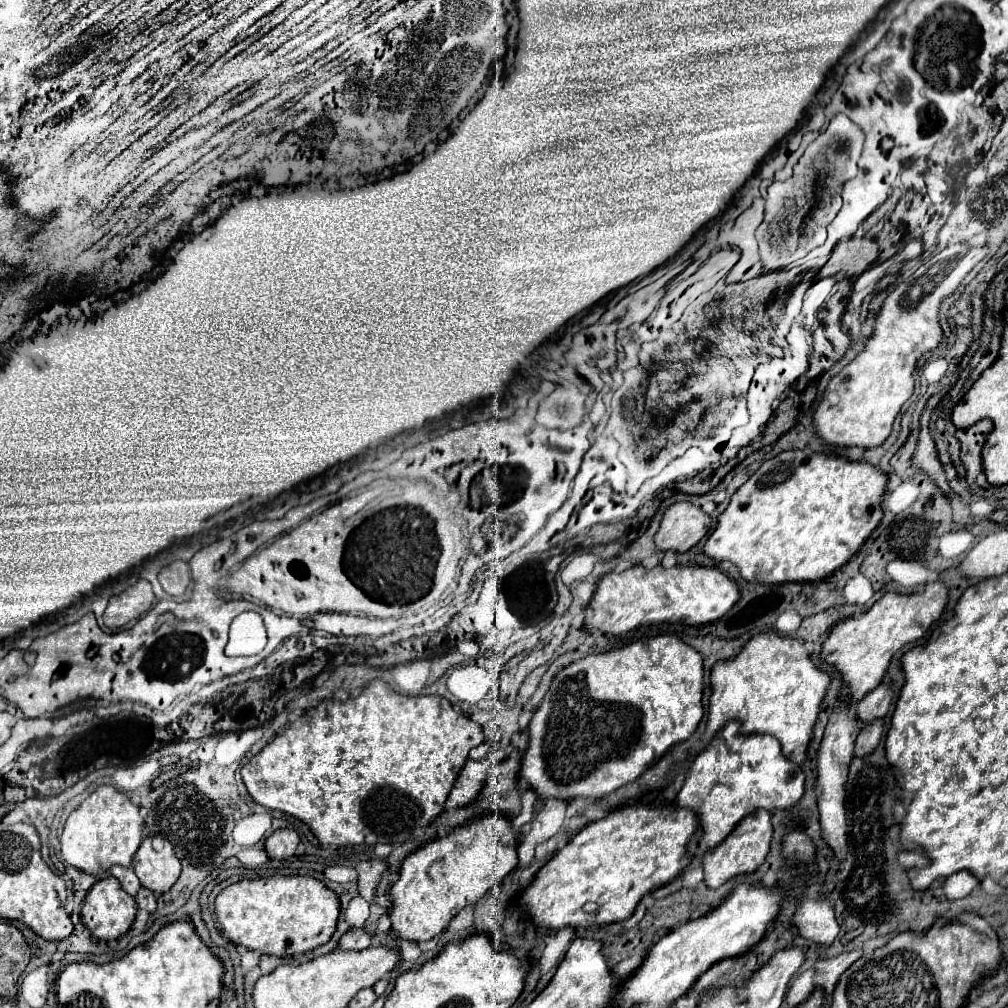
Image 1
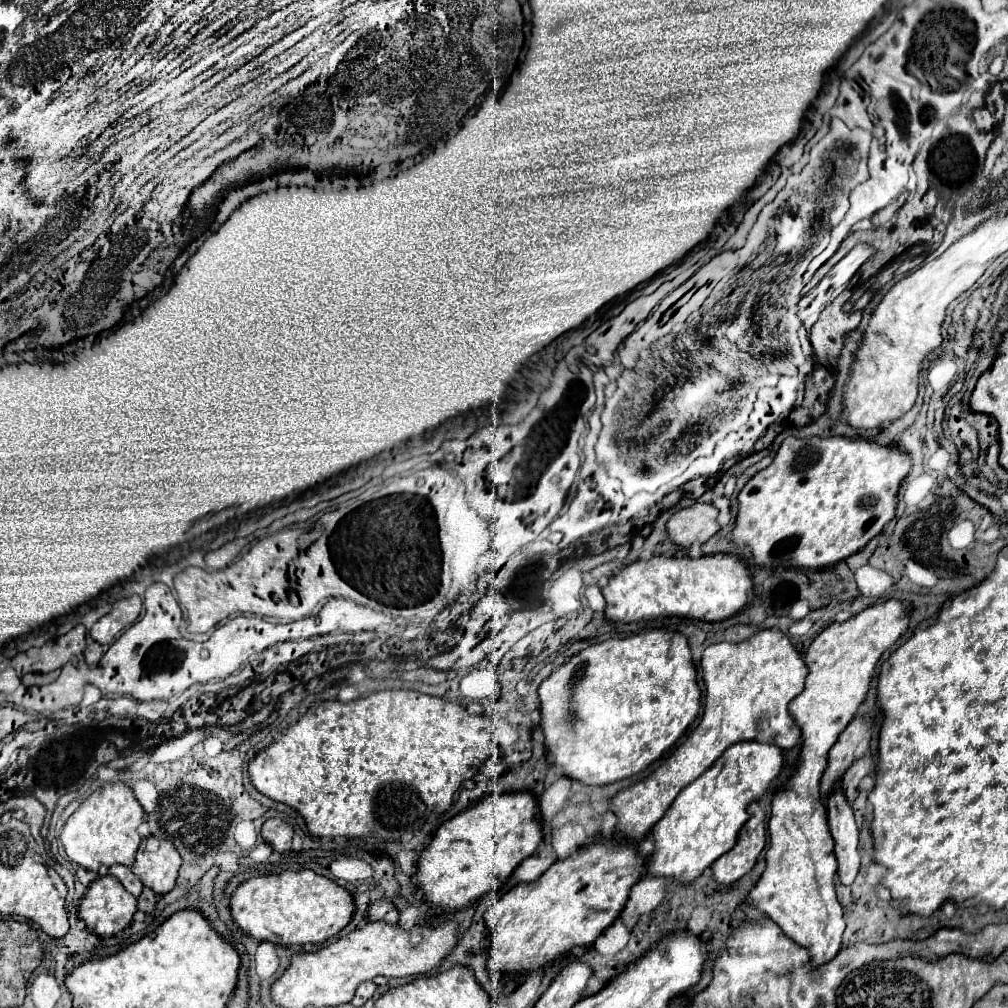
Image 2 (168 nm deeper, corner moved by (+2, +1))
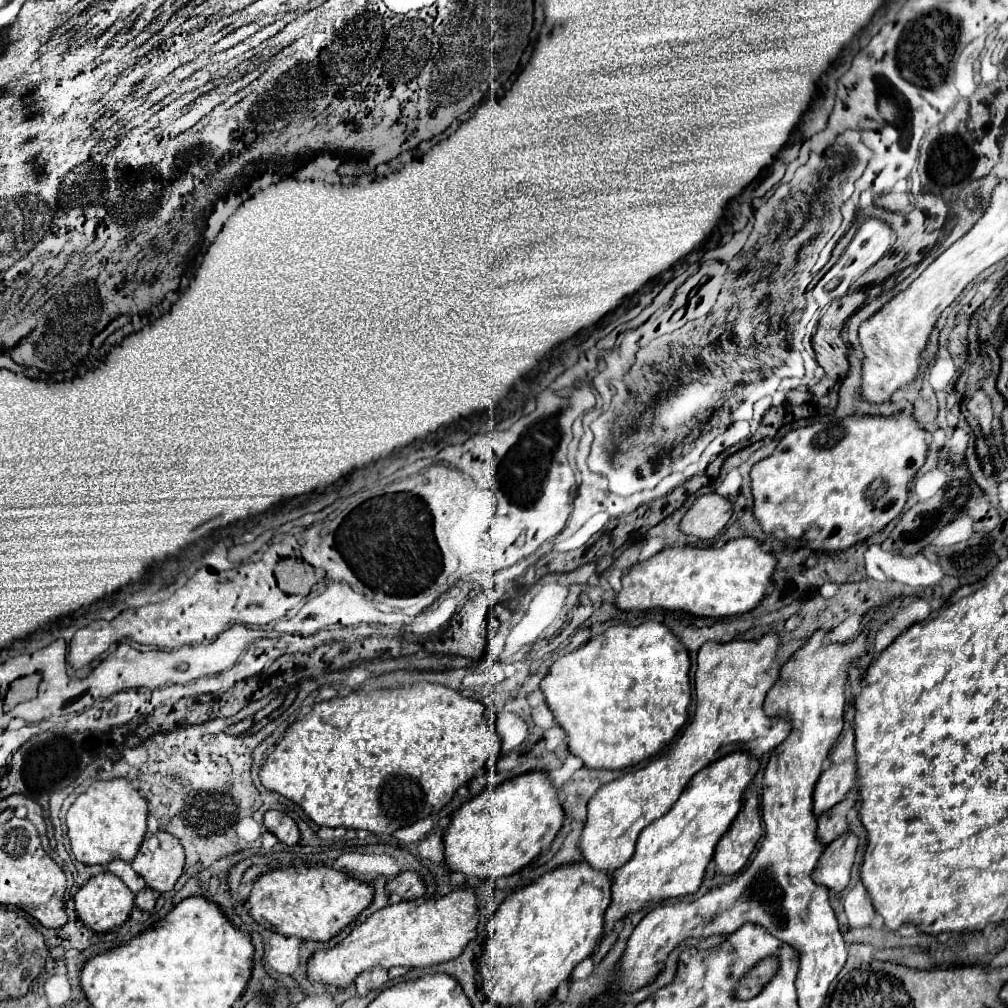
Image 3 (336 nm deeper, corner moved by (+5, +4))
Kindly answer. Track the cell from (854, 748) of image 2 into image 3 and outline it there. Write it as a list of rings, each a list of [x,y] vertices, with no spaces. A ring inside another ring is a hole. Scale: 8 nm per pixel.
[[[846,759],[844,763],[832,763],[818,779],[814,791],[814,813],[820,815],[832,805],[840,803],[848,789],[856,783],[856,763]]]

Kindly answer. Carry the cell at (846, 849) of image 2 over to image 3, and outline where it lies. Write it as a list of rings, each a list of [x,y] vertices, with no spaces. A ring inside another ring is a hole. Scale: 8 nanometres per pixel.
[[[846,831],[838,839],[834,839],[826,847],[818,863],[818,869],[814,871],[814,879],[836,893],[846,889],[850,881],[850,869],[856,857],[856,847],[858,847],[858,837],[852,831]]]

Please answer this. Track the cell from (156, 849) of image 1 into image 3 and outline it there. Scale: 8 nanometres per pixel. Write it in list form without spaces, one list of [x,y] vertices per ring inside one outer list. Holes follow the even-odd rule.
[[[166,831],[148,833],[132,861],[132,869],[158,893],[166,893],[174,887],[176,879],[182,875],[182,867],[184,849],[180,841]]]

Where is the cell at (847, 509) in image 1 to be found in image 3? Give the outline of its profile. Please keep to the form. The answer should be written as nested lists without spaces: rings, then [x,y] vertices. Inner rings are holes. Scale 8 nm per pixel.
[[[896,413],[892,417],[846,417],[788,431],[772,457],[758,461],[750,471],[754,519],[764,533],[772,535],[782,545],[800,543],[824,553],[844,551],[868,539],[872,533],[882,531],[902,513],[908,499],[908,483],[924,465],[926,453],[924,429],[910,413]]]

